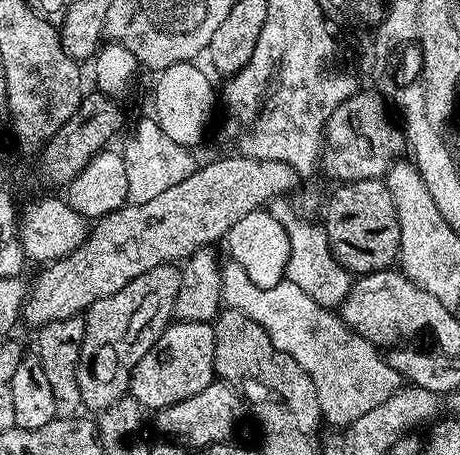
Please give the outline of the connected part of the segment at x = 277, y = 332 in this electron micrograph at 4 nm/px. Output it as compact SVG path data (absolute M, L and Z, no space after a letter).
M224 260L222 267L223 305L249 315L253 323L265 327L277 351L285 351L301 363L309 379L313 379L319 411L326 424L328 421L335 425L331 427L346 427L354 418L385 403L385 399L400 389L401 378L397 371L393 371L380 346L354 333L338 312L309 299L297 283L285 279L277 283L277 287L257 287L257 283L245 275L245 270L236 261Z

